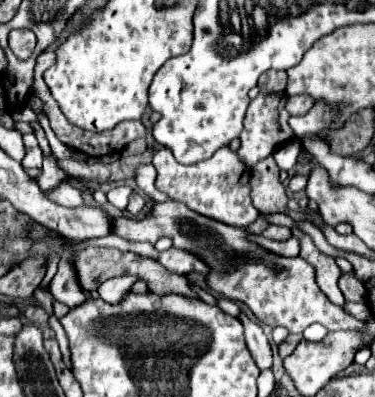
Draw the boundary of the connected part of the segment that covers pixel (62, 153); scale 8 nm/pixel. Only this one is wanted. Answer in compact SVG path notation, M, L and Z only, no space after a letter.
M38 114L38 120L40 120L42 128L44 128L44 132L48 139L49 145L56 158L58 160L72 159L76 151L70 147L67 147L66 145L61 143L59 139L56 138L55 133L52 131L50 127L48 118L42 114Z

